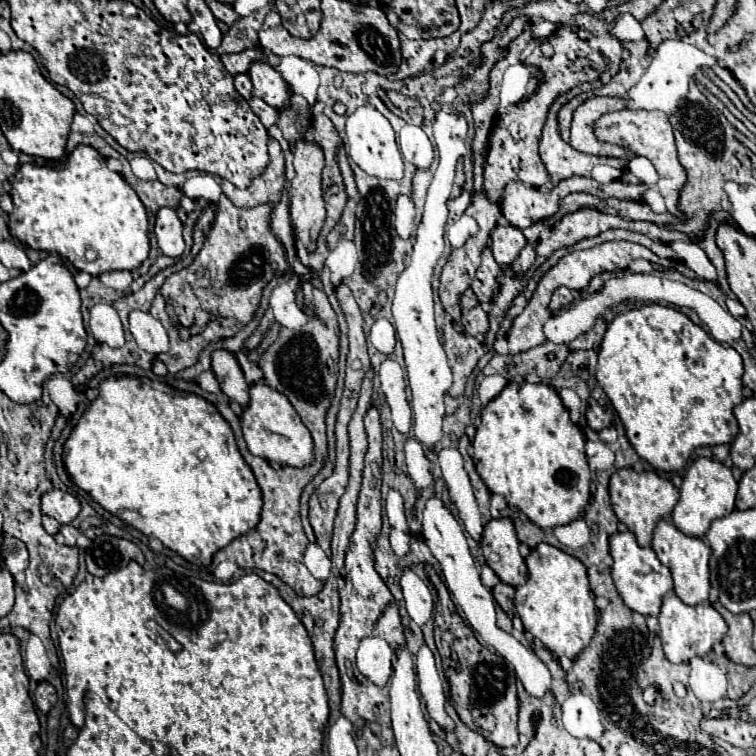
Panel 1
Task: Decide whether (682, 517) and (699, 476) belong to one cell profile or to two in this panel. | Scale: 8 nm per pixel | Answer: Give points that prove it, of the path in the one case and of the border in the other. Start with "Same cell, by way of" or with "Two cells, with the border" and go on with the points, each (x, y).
Same cell, by way of (690, 496)

